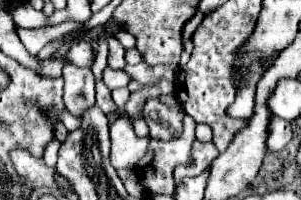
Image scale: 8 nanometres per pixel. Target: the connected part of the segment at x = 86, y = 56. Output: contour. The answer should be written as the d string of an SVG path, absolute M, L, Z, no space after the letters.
M77 43L71 47L71 53L69 53L69 61L73 61L75 65L91 65L93 59L95 59L97 51L91 47L91 43Z

